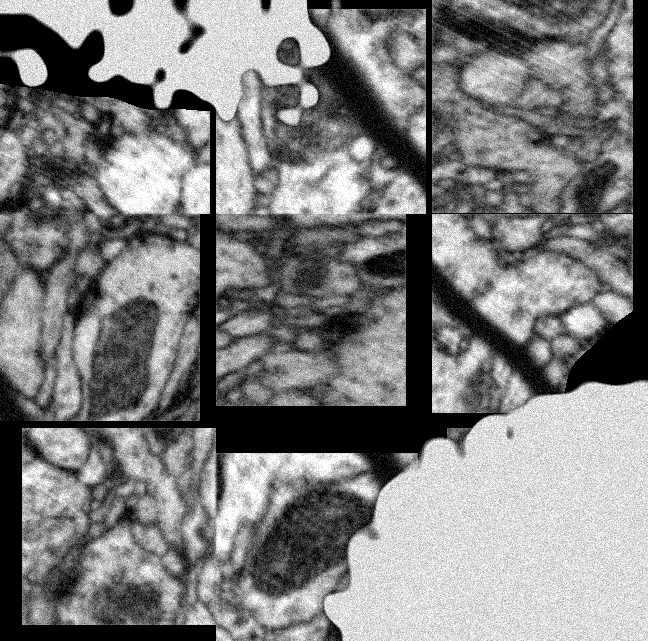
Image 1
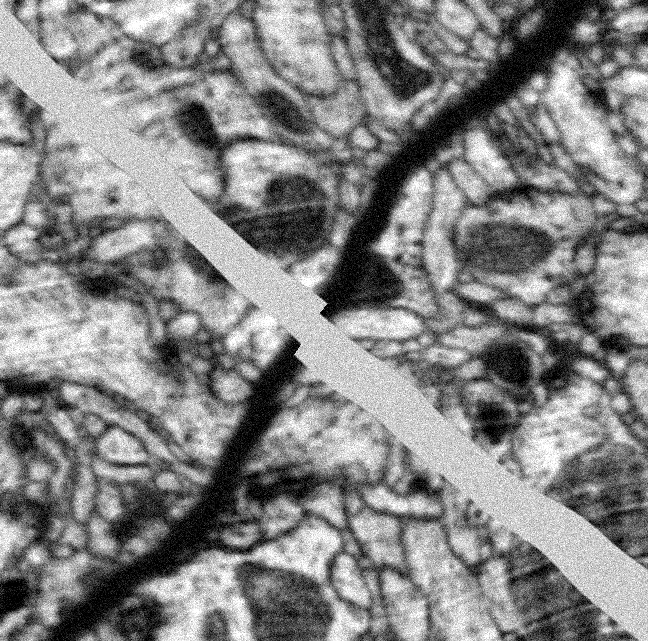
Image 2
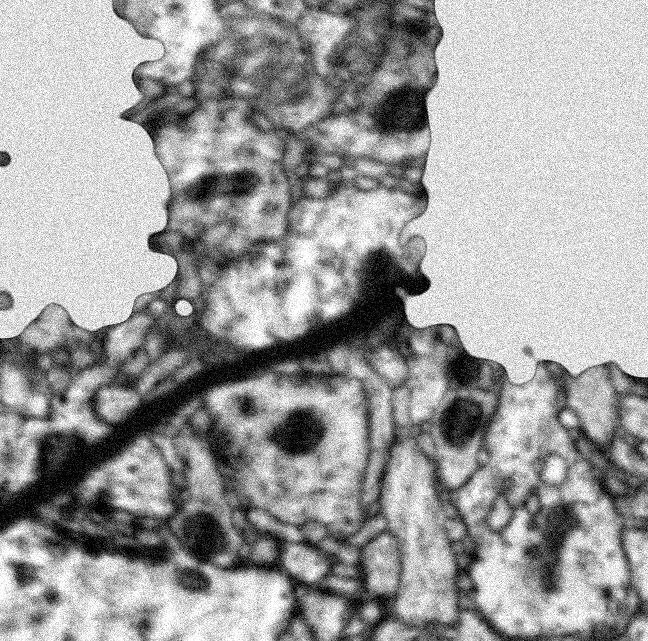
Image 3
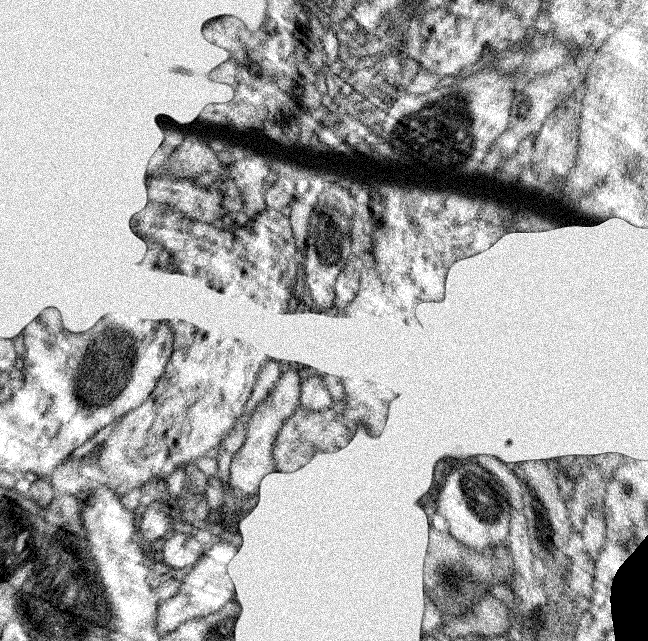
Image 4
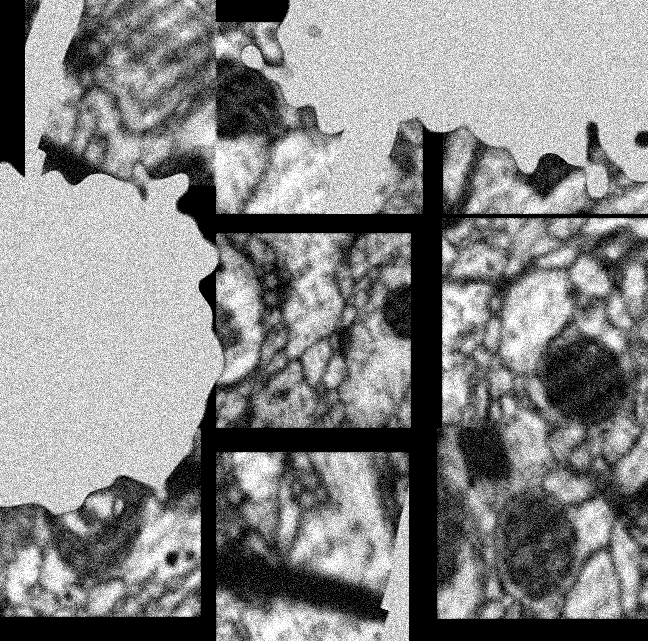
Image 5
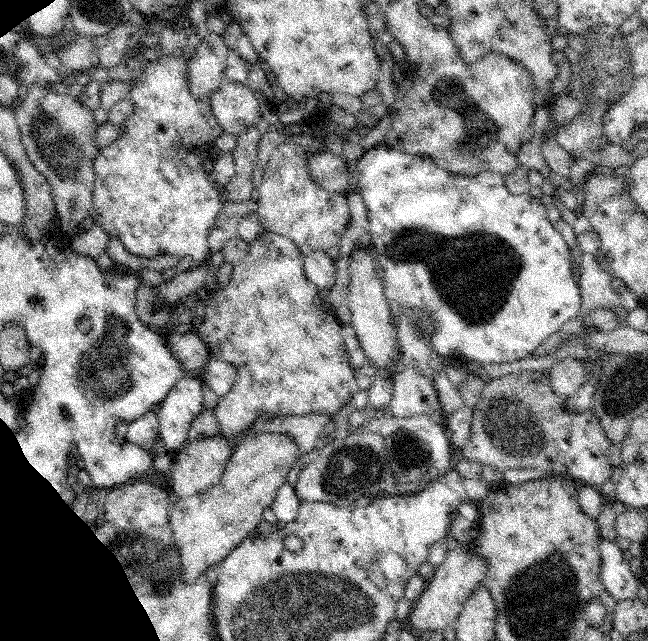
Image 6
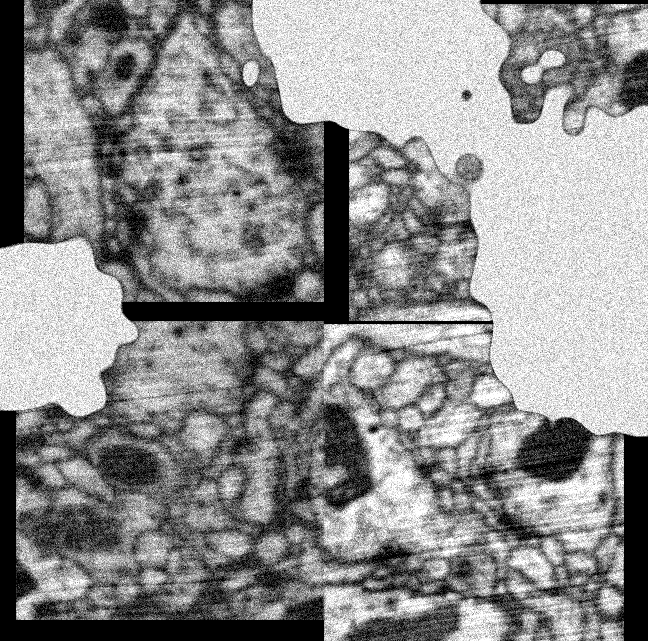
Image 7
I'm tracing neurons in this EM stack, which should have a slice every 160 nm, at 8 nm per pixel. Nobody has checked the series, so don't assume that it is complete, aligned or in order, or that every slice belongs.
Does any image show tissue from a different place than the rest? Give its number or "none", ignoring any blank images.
4

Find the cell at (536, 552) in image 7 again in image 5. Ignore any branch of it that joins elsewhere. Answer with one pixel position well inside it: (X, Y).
(314, 359)

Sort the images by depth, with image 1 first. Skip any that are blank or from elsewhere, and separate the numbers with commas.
1, 2, 6, 3, 7, 5

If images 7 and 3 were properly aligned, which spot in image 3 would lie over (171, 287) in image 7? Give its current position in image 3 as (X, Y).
(512, 617)

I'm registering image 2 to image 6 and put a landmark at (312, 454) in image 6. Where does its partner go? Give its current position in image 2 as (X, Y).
(459, 422)

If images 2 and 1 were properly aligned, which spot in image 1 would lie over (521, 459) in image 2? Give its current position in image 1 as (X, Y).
(375, 167)

